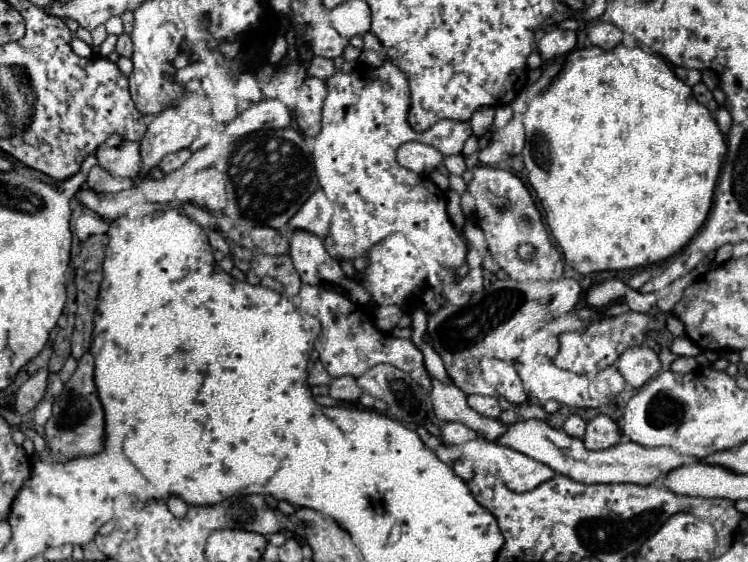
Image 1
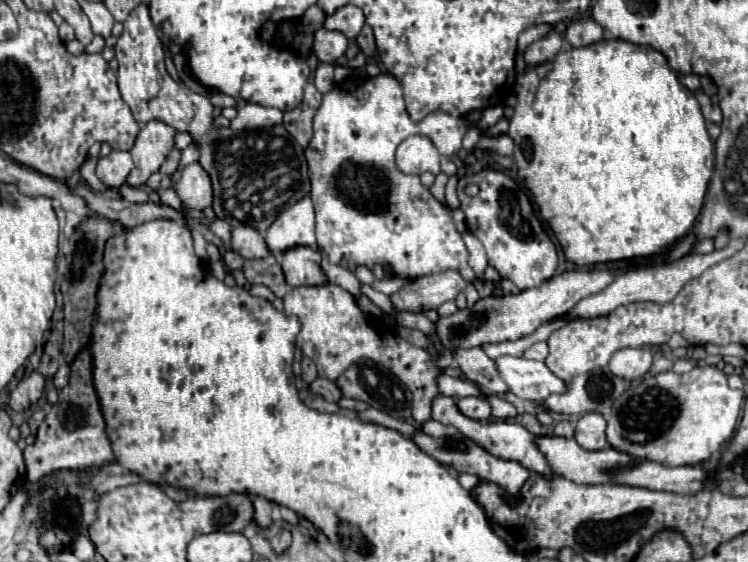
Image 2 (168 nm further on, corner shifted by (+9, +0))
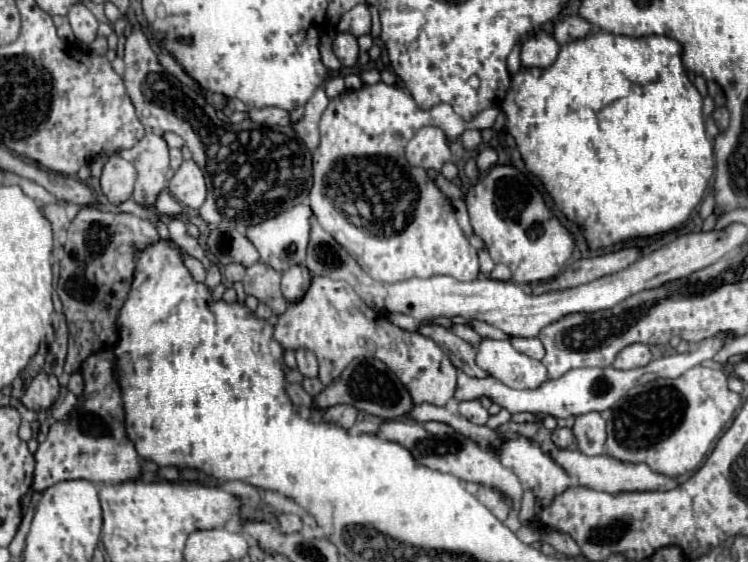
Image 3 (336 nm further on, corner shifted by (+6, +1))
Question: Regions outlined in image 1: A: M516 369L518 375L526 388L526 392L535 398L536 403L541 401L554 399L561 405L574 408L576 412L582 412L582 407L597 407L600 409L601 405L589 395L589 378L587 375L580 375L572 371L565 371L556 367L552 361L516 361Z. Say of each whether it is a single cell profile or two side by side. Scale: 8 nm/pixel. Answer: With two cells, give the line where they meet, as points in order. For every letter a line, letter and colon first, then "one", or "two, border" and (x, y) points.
A: one

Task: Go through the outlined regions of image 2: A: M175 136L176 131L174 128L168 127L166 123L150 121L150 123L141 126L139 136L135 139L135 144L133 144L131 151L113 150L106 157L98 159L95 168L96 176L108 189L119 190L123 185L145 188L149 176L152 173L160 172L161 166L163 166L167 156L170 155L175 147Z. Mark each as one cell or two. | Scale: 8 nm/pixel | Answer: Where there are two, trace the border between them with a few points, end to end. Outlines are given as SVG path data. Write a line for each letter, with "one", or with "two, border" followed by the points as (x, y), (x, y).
A: two, border (128, 152), (134, 166), (126, 176), (126, 184)

